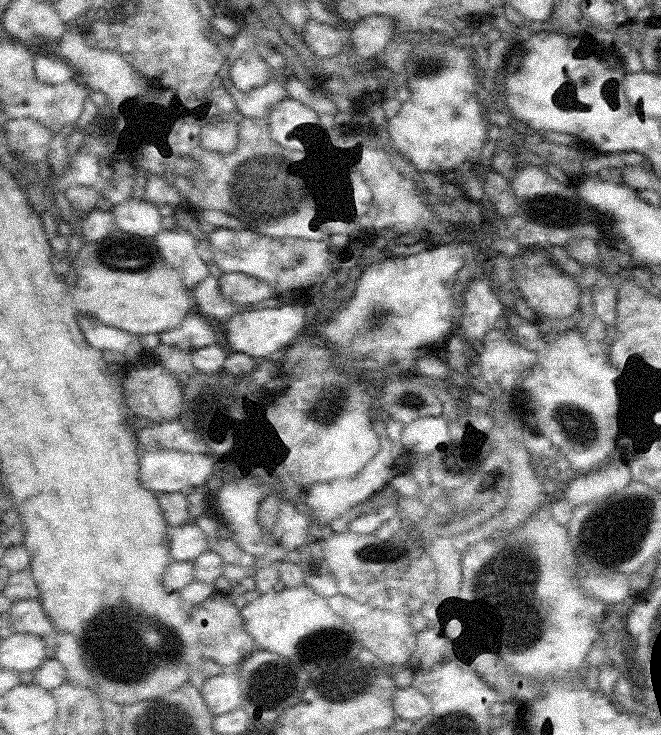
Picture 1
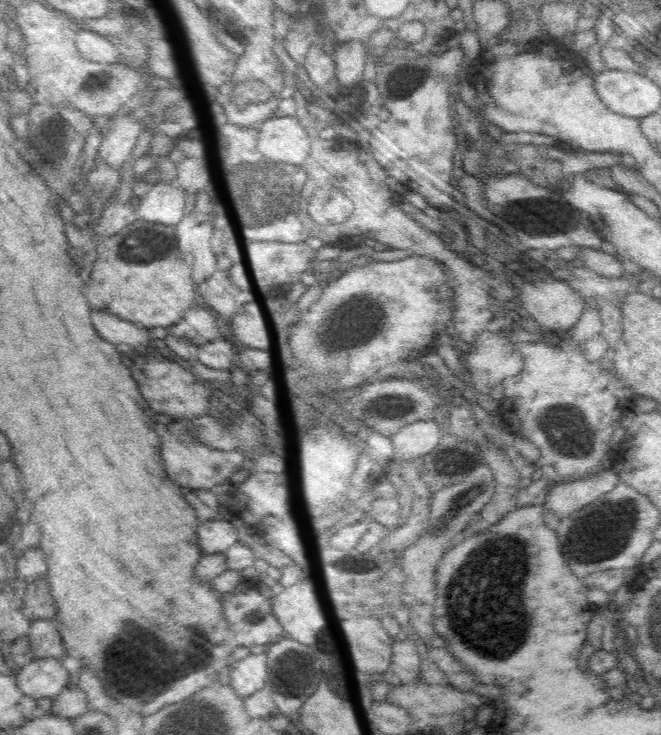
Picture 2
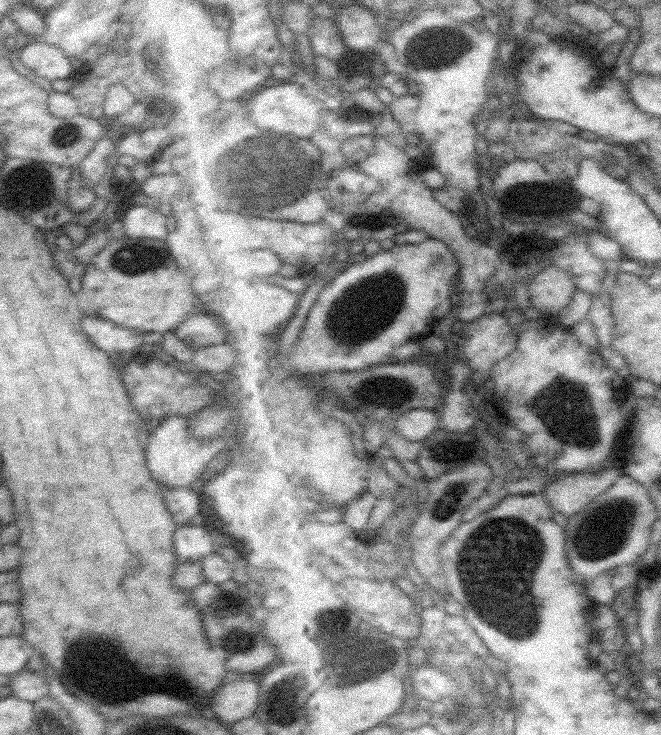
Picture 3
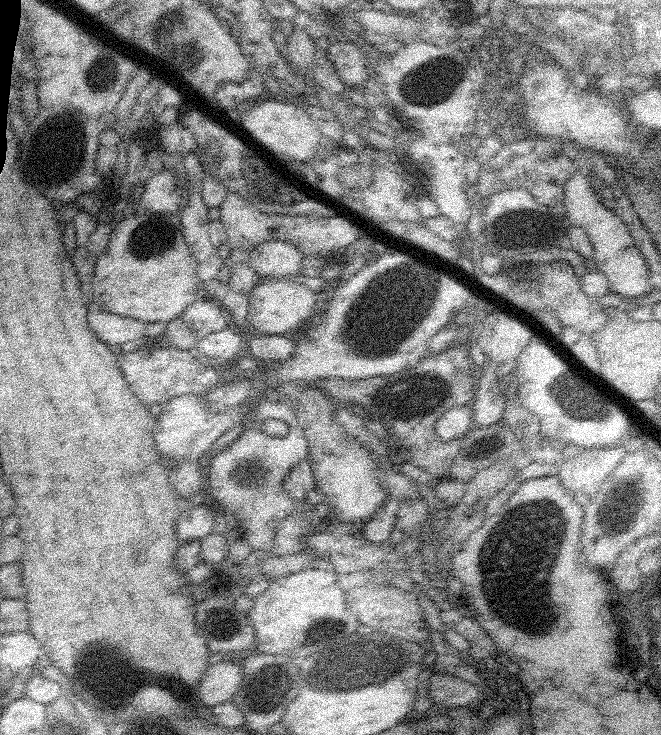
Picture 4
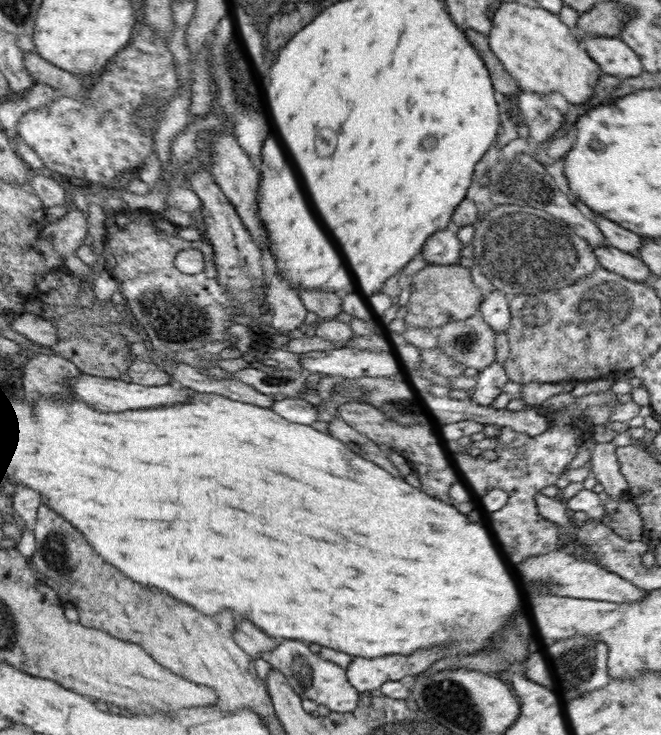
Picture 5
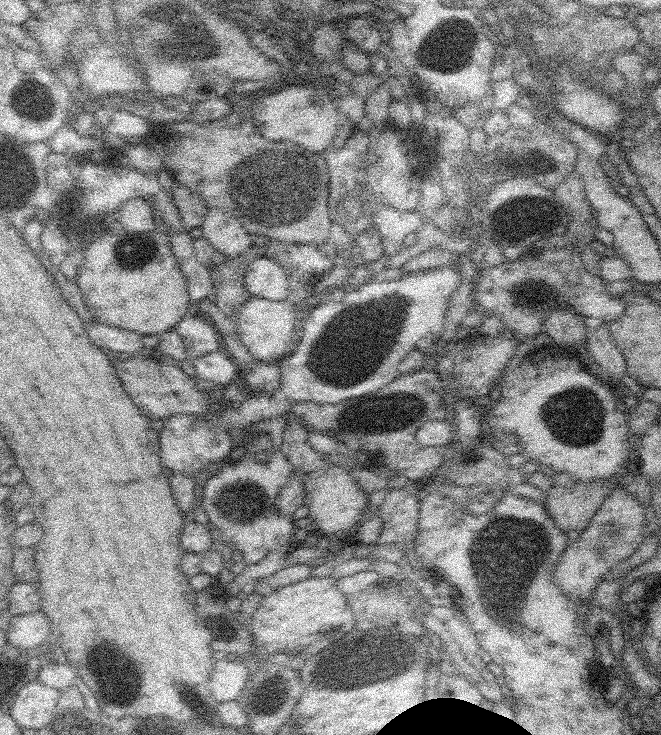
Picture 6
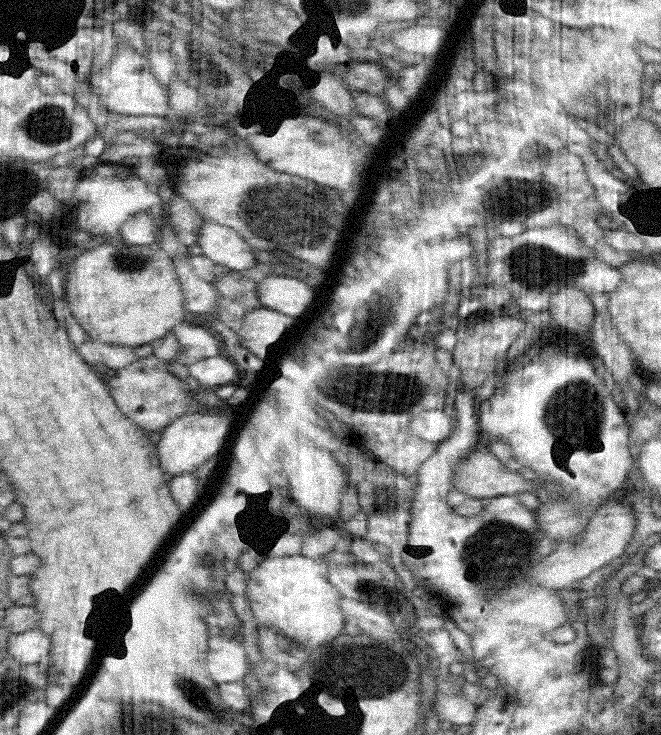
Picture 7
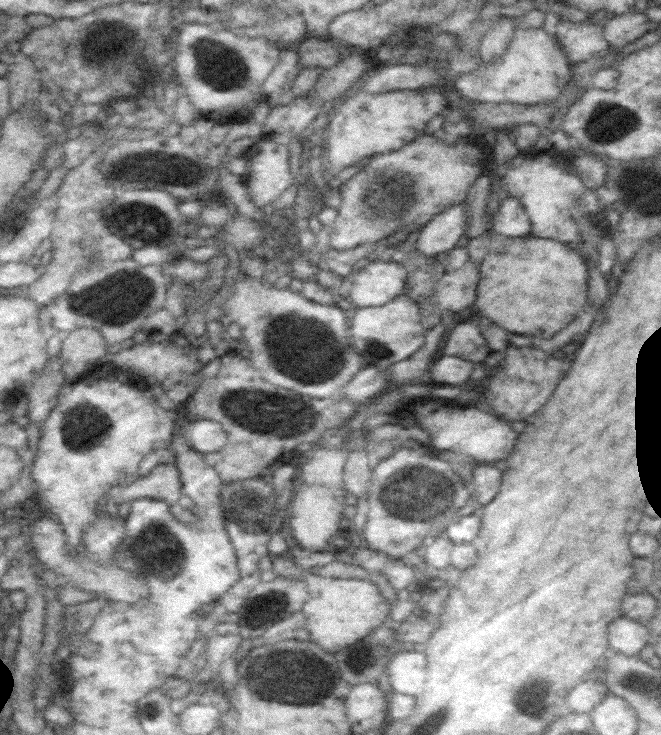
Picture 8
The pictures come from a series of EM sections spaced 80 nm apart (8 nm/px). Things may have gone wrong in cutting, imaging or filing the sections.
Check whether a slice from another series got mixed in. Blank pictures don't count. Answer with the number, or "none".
5

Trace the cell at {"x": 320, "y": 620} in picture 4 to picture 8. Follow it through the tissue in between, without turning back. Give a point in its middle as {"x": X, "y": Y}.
{"x": 339, "y": 613}

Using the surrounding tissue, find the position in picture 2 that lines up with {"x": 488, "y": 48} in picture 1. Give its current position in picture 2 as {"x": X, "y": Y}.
{"x": 452, "y": 61}

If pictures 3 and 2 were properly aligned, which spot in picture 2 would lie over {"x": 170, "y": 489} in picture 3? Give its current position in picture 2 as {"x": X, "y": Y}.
{"x": 193, "y": 486}

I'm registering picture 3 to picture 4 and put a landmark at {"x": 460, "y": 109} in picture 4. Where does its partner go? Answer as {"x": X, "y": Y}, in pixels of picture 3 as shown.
{"x": 468, "y": 78}

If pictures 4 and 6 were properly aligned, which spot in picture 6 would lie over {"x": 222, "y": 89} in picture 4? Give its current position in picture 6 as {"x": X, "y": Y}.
{"x": 233, "y": 83}

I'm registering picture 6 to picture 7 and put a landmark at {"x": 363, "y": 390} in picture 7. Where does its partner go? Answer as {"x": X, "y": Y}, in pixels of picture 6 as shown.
{"x": 374, "y": 416}

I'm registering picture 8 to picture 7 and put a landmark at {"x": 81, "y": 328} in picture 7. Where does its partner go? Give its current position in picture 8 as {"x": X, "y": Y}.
{"x": 577, "y": 313}

